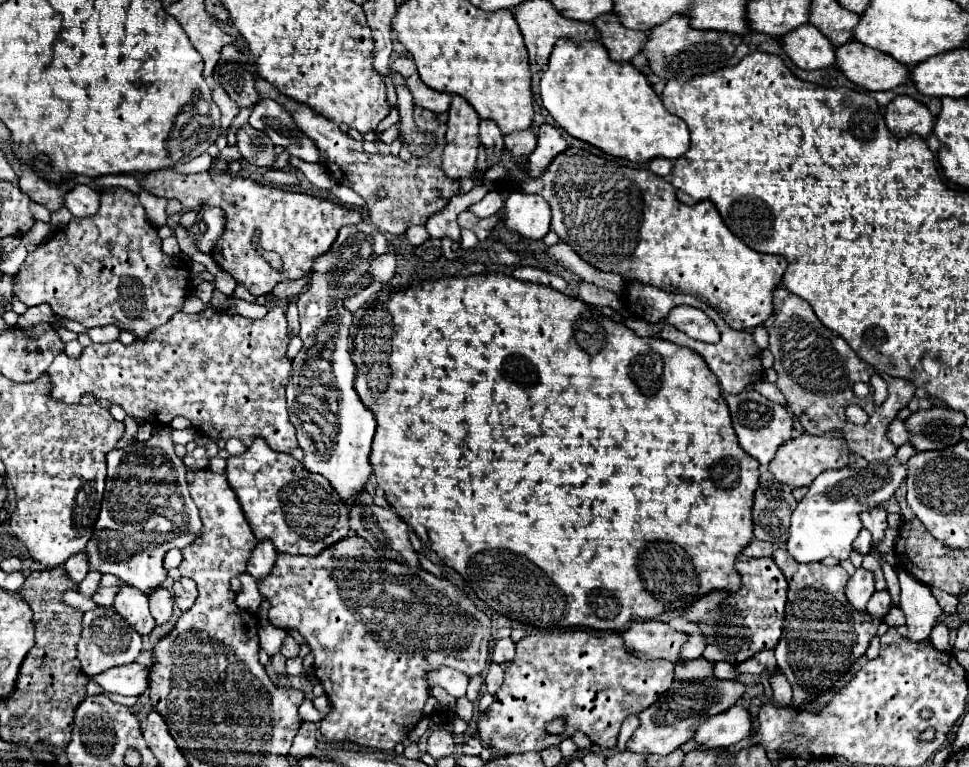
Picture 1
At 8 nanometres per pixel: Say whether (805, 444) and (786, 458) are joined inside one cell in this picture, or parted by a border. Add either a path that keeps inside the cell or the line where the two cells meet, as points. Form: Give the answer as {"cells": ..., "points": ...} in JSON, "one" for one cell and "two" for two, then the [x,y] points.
{"cells":"one","points":[[785,457]]}

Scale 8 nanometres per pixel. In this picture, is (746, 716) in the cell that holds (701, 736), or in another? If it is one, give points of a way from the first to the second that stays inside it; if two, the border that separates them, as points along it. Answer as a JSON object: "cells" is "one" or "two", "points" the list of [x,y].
{"cells":"one","points":[[735,721]]}

